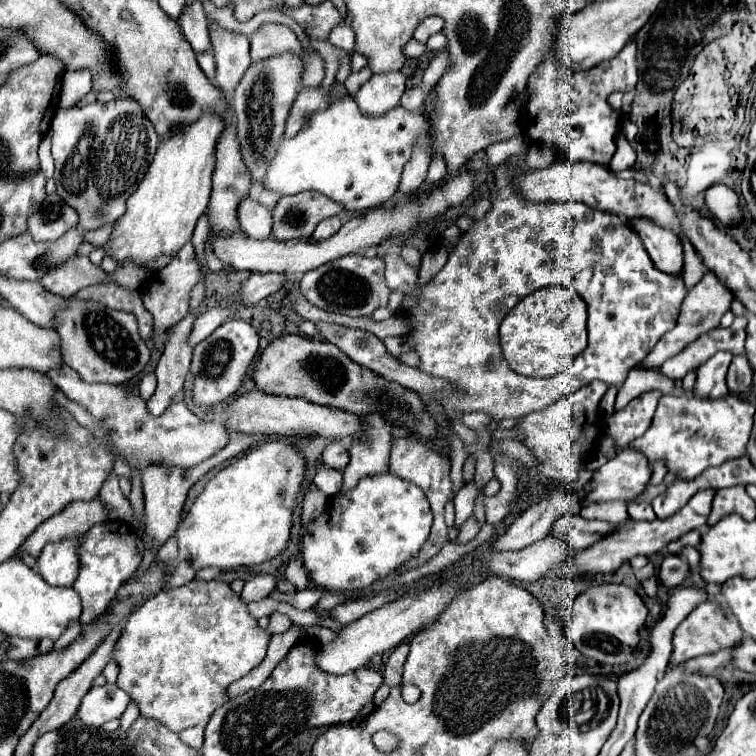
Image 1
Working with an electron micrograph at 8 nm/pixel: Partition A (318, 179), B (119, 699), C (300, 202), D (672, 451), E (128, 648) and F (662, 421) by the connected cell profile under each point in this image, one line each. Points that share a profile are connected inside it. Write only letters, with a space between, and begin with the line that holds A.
A
B
C
D F
E

